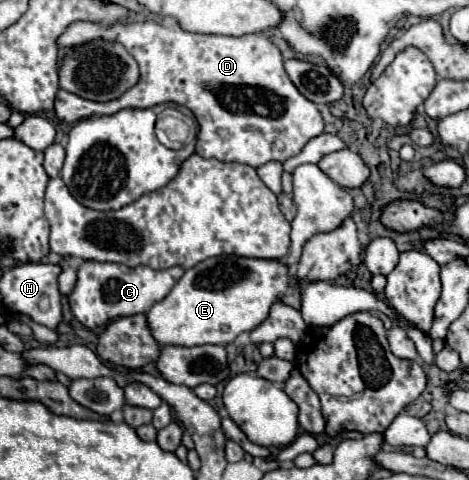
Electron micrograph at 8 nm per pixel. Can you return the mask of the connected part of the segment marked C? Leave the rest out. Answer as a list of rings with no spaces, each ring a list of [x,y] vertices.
[[[83,261],[77,269],[77,283],[69,293],[69,307],[79,323],[89,329],[105,327],[109,321],[125,315],[147,313],[153,303],[161,301],[171,287],[183,275],[181,267],[169,267],[165,271],[157,271],[145,265],[135,269],[119,263],[101,263],[101,261]]]

